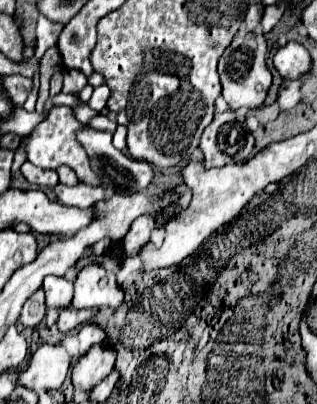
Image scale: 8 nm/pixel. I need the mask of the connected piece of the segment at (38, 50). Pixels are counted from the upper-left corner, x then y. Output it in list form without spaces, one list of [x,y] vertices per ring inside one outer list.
[[[44,16],[38,18],[36,24],[36,46],[34,50],[34,56],[38,62],[40,62],[40,58],[44,56],[44,52],[58,42],[58,36],[60,36],[62,28],[64,28],[62,24],[50,22],[50,20],[44,18]]]

